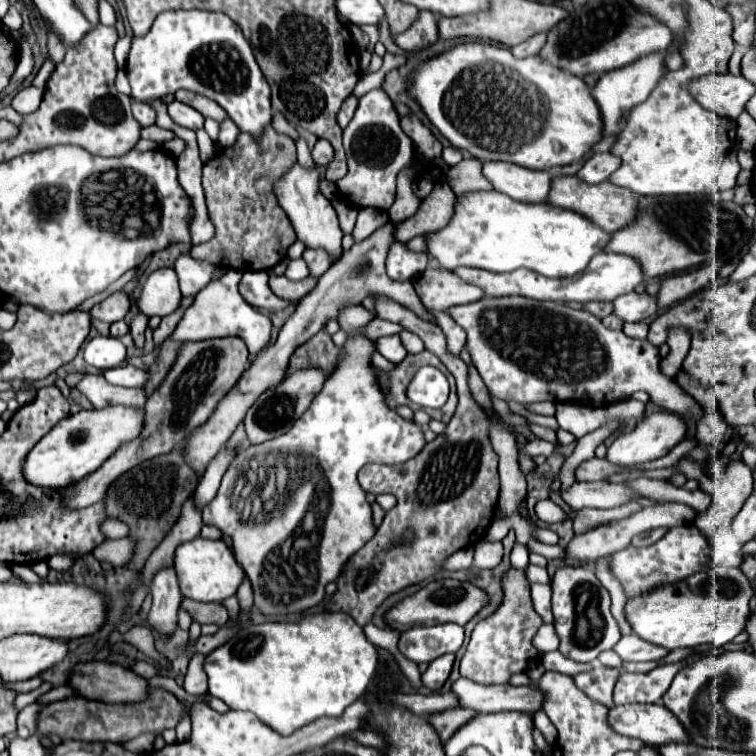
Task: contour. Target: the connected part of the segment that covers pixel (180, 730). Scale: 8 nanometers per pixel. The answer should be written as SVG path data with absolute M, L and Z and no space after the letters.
M181 701L181 705L185 707L183 711L183 719L179 721L179 725L177 725L177 741L187 741L189 739L189 735L191 735L191 723L189 723L189 715L187 715L187 711L189 711L189 705L185 705L185 701Z

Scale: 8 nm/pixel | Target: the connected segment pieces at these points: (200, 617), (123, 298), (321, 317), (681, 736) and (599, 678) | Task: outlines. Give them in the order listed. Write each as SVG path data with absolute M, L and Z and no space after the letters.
M183 599L181 607L193 617L193 621L197 623L217 623L219 627L223 627L227 623L227 609L223 605L217 603L197 603L191 599Z
M117 291L117 293L109 295L105 301L93 305L91 315L93 315L93 319L101 319L105 323L115 323L115 321L121 321L129 309L131 309L129 295L125 291Z
M387 221L381 229L373 231L365 241L355 243L349 251L343 253L343 257L329 267L329 271L325 275L319 277L317 285L313 287L313 291L309 291L297 305L295 313L287 319L287 323L283 325L277 341L273 345L269 345L267 349L263 349L257 357L251 359L251 367L241 375L241 381L219 401L219 405L215 407L215 411L211 413L209 421L205 425L201 425L199 429L193 429L193 433L185 439L183 445L183 457L187 461L187 465L191 465L191 469L195 469L197 477L201 479L209 461L225 447L225 443L229 441L229 437L233 435L233 431L237 429L237 425L243 421L247 409L259 399L261 393L265 393L267 389L277 387L277 383L281 383L287 377L287 365L289 365L289 357L291 353L305 341L309 341L321 327L325 321L329 319L337 319L337 309L341 309L343 305L355 305L361 303L367 295L371 293L381 293L387 295L395 301L399 301L401 305L405 305L407 309L411 309L413 313L417 313L419 317L431 321L433 325L437 325L433 313L429 313L427 307L423 307L423 303L419 301L411 281L393 281L391 277L387 277L385 273L385 259L387 259L387 249L391 249L391 245L395 243L395 223Z
M661 703L617 705L609 709L607 723L615 733L637 737L647 745L667 745L687 739L683 725Z
M593 667L589 671L583 671L583 673L577 673L573 675L573 681L579 689L583 689L591 699L607 705L607 707L613 707L613 701L611 701L611 695L613 695L613 687L619 679L619 669L613 669L613 667Z

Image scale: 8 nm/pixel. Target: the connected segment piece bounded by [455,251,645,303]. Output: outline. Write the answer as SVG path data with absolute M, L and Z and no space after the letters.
M597 253L591 259L591 265L583 269L583 273L577 273L577 277L565 277L565 279L547 279L539 277L539 273L531 273L531 269L517 269L511 273L491 273L485 269L467 269L459 267L455 273L471 283L483 289L487 297L509 297L509 295L523 295L539 301L613 301L619 295L631 293L639 283L645 281L645 275L639 267L639 263L633 257L623 257L619 253Z

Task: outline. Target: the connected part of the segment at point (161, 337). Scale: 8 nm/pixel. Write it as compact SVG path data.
M194 296L183 297L180 307L172 314L162 318L160 325L153 331L155 348L160 348L165 339L173 333L185 310L193 303L194 299Z

